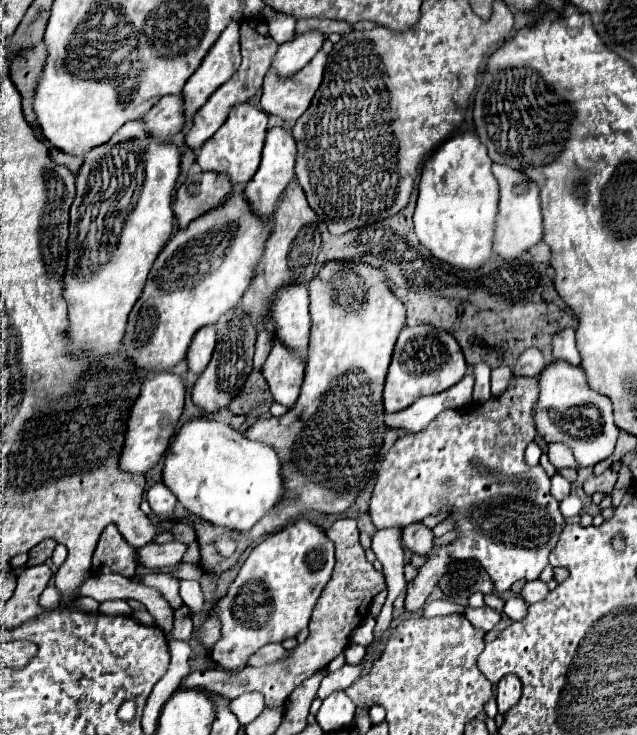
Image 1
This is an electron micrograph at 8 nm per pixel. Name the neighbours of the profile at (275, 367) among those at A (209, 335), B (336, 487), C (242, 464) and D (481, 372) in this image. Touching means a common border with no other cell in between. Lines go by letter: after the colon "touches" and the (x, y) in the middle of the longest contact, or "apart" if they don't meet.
A: apart
B: touches (300, 384)
C: apart
D: apart

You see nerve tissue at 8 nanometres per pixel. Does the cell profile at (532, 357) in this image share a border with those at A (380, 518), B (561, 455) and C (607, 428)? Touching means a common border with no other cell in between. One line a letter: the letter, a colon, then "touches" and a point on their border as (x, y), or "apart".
A: touches (526, 376)
B: apart
C: touches (544, 369)

